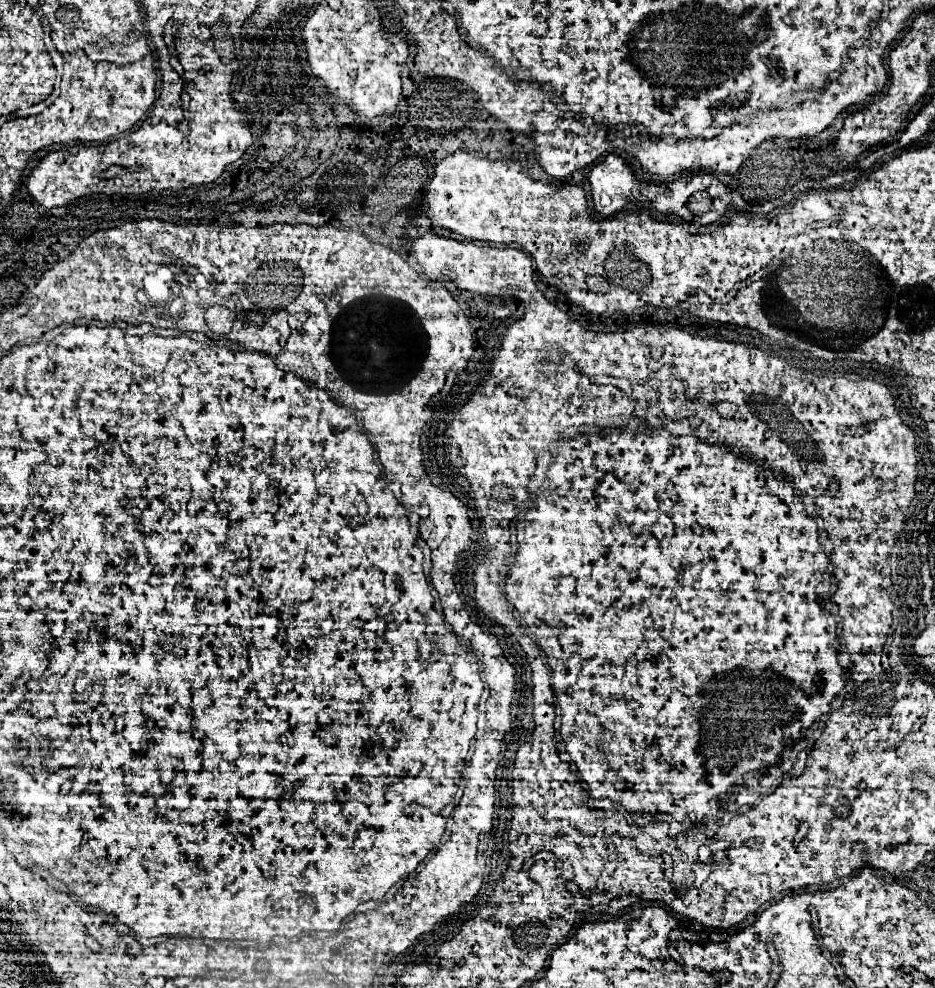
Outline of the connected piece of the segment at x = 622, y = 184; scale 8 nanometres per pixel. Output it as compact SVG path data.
M608 154L592 168L590 186L594 208L602 216L612 216L632 200L632 188L638 182L630 164L618 156Z

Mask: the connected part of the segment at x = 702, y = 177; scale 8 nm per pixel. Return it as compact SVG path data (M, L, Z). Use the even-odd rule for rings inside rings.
M698 173L690 179L680 178L672 182L672 190L647 182L646 196L650 206L660 213L673 214L685 221L691 221L691 212L687 206L689 198L697 191L710 194L713 206L708 211L707 226L720 220L726 213L724 198L728 198L728 188L711 174Z

